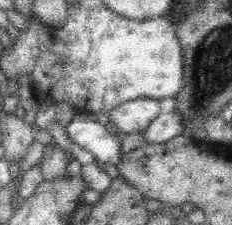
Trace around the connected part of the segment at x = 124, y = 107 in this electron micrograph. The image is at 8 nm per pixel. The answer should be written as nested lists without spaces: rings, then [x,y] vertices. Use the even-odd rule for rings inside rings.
[[[141,98],[119,104],[117,108],[111,110],[108,119],[117,131],[130,134],[145,132],[161,112],[160,103],[157,100]]]

